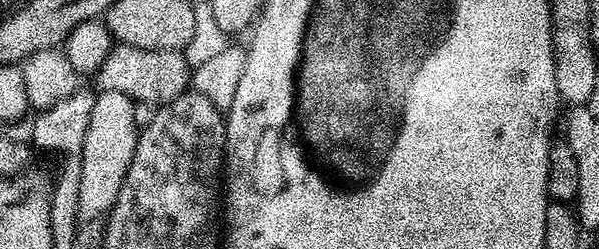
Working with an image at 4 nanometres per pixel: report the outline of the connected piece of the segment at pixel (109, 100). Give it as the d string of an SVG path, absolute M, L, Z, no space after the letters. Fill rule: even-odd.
M115 91L98 92L87 124L86 138L79 156L81 186L78 195L78 214L82 222L97 221L108 214L123 187L123 179L133 162L139 128L135 121L138 106L125 94Z

